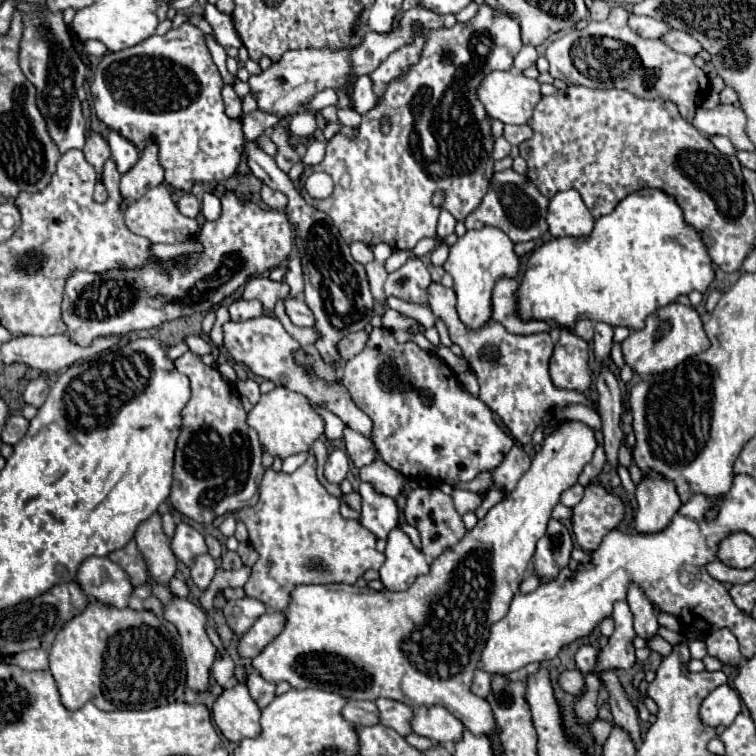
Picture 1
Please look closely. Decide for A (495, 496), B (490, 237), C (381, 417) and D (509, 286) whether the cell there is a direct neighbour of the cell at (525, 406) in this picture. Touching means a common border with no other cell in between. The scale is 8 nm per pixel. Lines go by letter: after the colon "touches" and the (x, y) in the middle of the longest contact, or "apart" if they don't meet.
A: apart
B: touches (460, 318)
C: touches (485, 404)
D: touches (519, 333)

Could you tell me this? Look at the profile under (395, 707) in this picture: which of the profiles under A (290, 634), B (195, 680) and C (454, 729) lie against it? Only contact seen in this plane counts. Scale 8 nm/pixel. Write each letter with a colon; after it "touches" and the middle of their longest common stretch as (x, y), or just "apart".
A: touches (397, 700)
B: apart
C: touches (410, 720)

